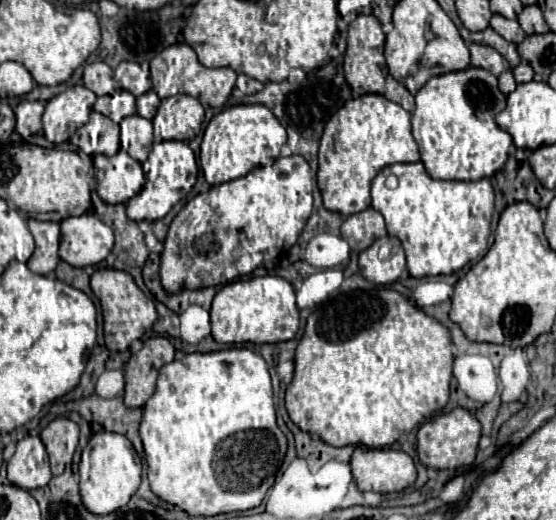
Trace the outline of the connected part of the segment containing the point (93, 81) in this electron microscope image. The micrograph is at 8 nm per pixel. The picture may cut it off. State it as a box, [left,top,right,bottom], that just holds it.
[84,63,114,95]

